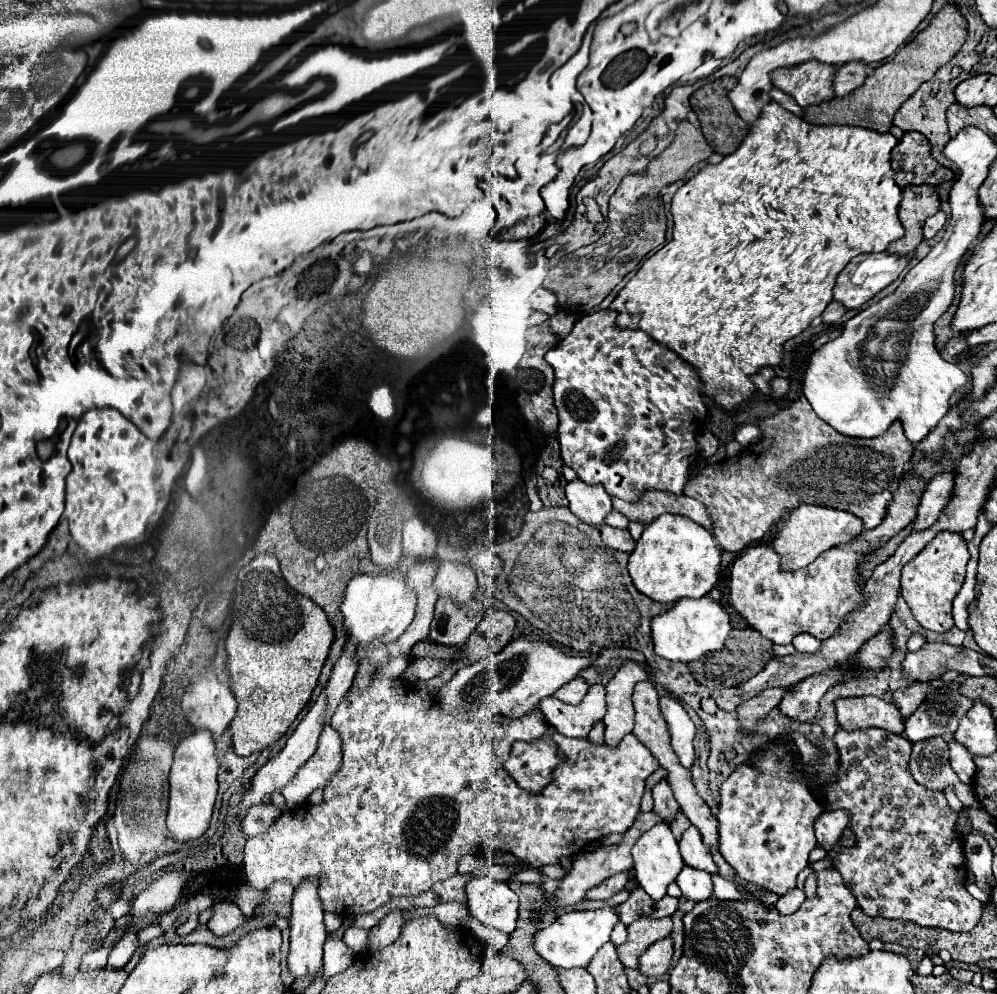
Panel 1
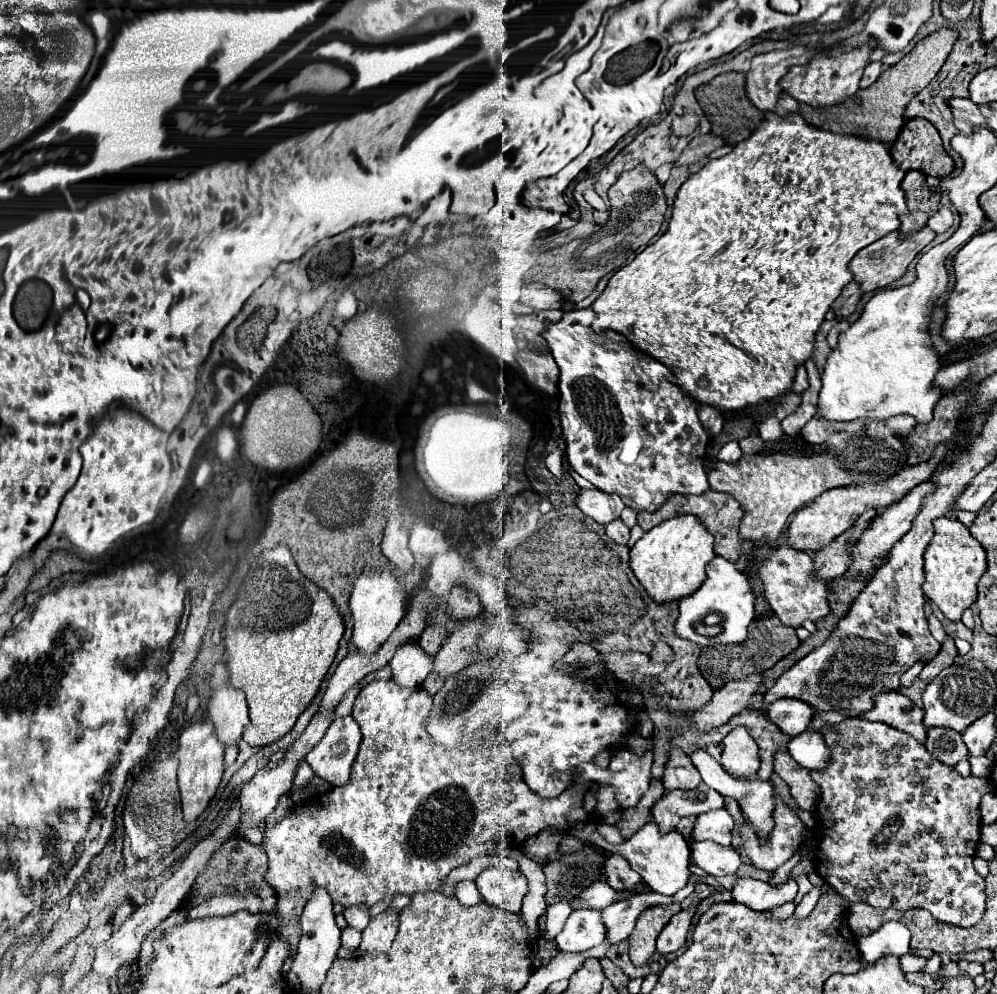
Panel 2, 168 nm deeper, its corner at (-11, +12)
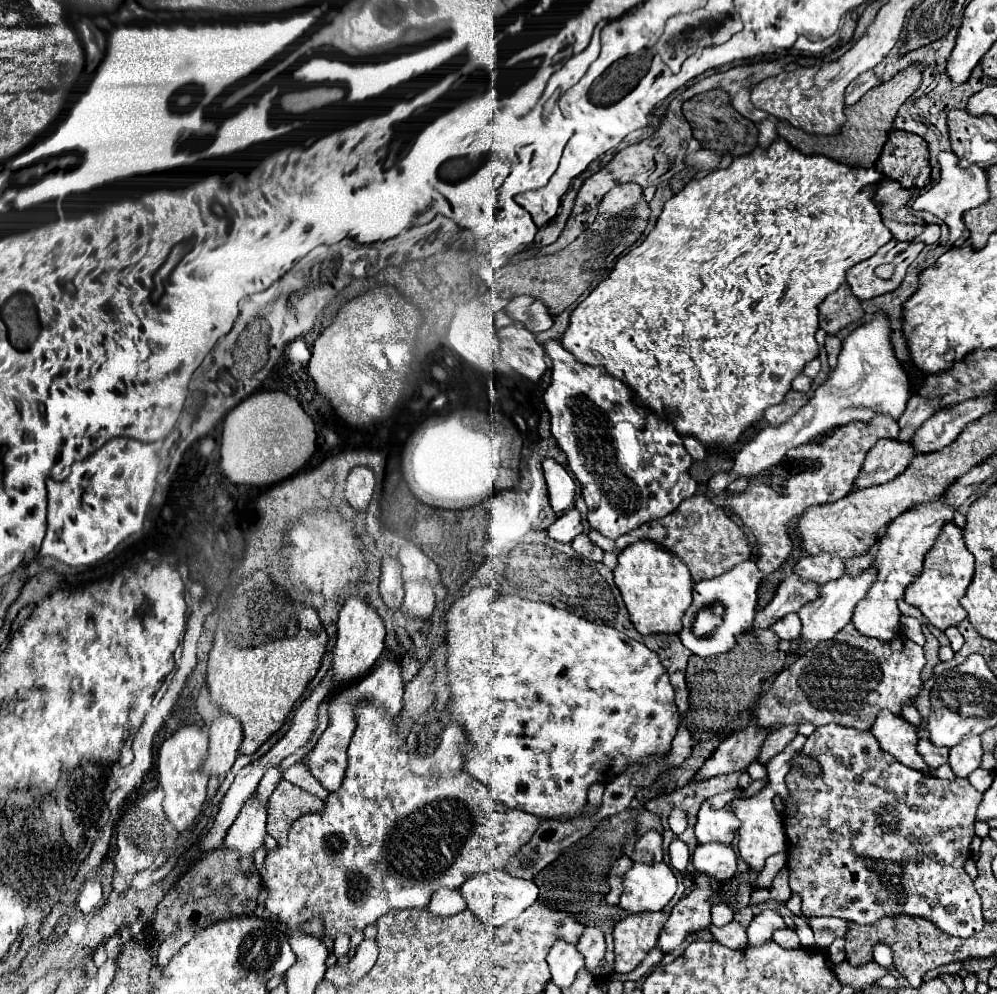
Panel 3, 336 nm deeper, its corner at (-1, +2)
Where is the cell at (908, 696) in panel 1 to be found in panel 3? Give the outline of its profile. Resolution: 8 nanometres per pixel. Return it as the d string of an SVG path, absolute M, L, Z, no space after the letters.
M923 625L923 633L927 637L927 643L923 647L927 663L925 663L925 669L921 671L921 681L927 681L933 675L933 667L939 663L939 641L931 635L931 631L925 625Z

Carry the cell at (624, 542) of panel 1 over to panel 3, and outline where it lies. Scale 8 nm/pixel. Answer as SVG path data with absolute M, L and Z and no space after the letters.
M579 535L579 537L575 537L575 541L571 541L571 545L573 545L573 549L575 549L579 555L583 555L583 557L589 559L589 561L601 561L603 555L605 555L605 551L603 551L601 547L597 547L597 545L589 539L589 535Z

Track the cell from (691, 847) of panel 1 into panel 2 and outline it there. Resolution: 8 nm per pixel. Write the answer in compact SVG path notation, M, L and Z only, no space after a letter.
M715 809L707 811L697 817L697 823L693 827L695 841L715 841L719 845L731 845L731 833L733 833L735 821L729 815L727 809Z

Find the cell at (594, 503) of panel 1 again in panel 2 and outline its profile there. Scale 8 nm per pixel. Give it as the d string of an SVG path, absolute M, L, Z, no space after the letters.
M581 489L577 495L577 507L583 511L583 515L591 517L595 523L607 525L609 521L617 519L623 511L623 501L619 495L607 495L599 489Z

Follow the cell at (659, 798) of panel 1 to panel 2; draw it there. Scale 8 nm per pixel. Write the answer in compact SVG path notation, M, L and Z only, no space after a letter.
M705 785L705 799L697 791L675 789L661 797L653 807L653 821L659 827L659 833L673 831L683 815L701 815L709 809L721 809L725 799Z

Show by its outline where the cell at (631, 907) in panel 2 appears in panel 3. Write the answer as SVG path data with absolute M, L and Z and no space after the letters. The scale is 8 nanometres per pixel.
M589 925L585 927L579 943L577 943L577 949L581 949L581 953L585 955L585 969L591 971L595 969L603 957L605 957L605 933L601 927L595 927L595 925Z

